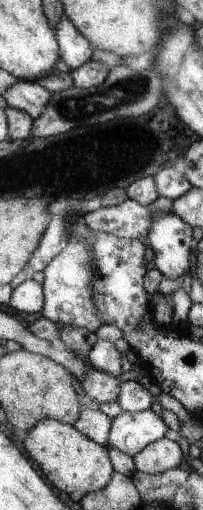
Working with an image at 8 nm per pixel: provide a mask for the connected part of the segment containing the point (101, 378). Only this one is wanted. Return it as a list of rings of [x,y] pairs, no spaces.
[[[91,367],[81,383],[87,397],[99,404],[112,403],[119,399],[122,383],[112,374]]]

